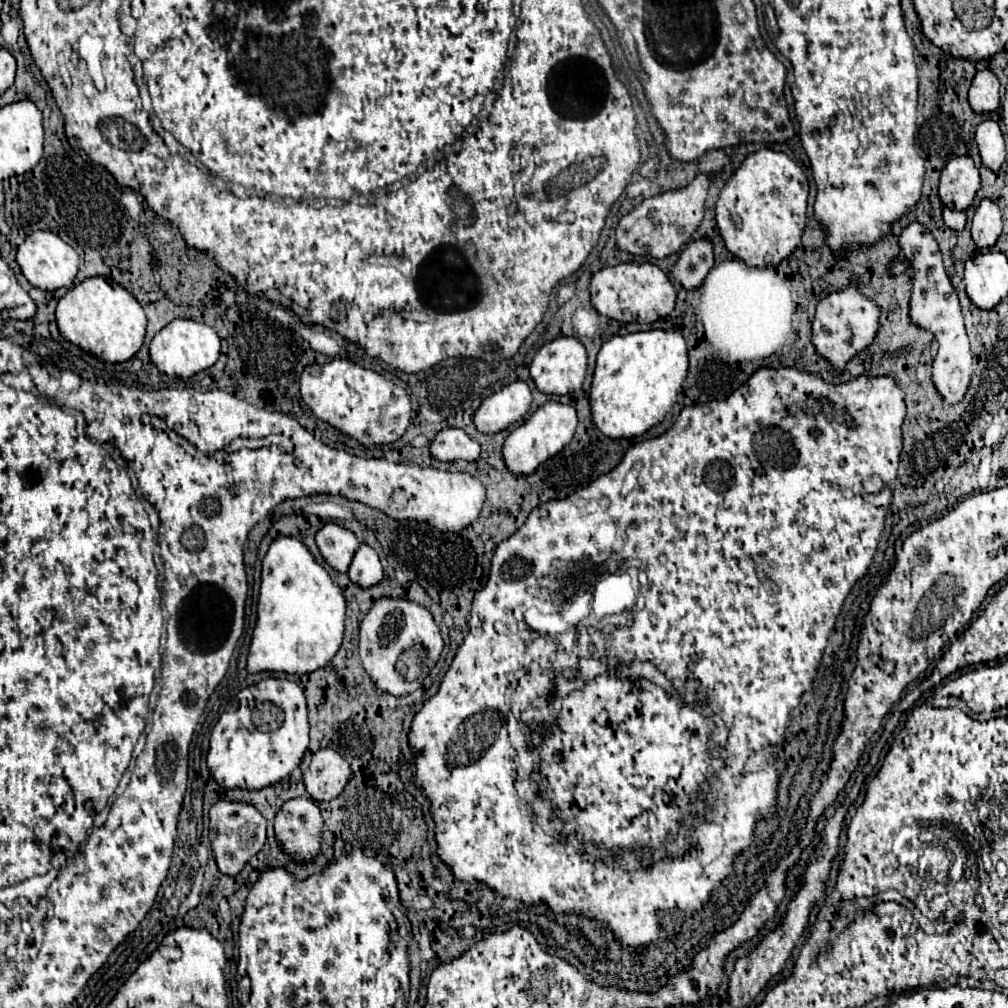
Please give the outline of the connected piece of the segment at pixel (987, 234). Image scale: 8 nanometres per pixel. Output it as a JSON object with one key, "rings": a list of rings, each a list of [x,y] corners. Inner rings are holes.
{"rings":[[[982,199],[972,219],[972,239],[978,247],[992,247],[1002,233],[1002,215],[994,201]]]}

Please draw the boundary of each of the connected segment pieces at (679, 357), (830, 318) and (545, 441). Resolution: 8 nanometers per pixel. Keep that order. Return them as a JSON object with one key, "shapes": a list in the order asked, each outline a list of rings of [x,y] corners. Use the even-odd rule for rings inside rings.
{"shapes":[[[[644,331],[616,335],[606,341],[598,353],[596,371],[590,389],[594,425],[612,439],[636,437],[658,425],[676,405],[688,371],[688,349],[680,333]]],[[[852,281],[848,289],[832,293],[818,303],[816,317],[812,321],[812,343],[816,351],[836,367],[836,371],[842,371],[856,353],[872,343],[878,331],[878,315],[878,305],[874,301],[868,301],[860,291],[856,291],[856,283]]],[[[556,401],[544,403],[542,407],[536,409],[534,415],[530,415],[520,427],[516,427],[506,439],[504,449],[502,449],[506,467],[512,469],[514,473],[532,473],[542,461],[560,453],[560,449],[564,449],[572,441],[576,425],[578,425],[578,417],[572,405],[564,405]]]]}

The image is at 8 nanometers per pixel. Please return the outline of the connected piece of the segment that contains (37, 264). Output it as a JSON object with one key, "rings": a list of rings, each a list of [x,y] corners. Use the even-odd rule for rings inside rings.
{"rings":[[[34,231],[18,247],[16,261],[18,261],[24,277],[30,281],[30,285],[34,285],[34,287],[38,287],[42,291],[56,291],[60,287],[70,287],[72,285],[72,281],[74,281],[74,277],[78,273],[80,257],[56,233],[52,233],[52,231]]]}

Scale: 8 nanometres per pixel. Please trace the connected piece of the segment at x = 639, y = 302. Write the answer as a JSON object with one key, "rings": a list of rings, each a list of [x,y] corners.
{"rings":[[[620,263],[600,269],[590,281],[590,301],[594,309],[620,323],[654,323],[674,309],[676,289],[668,275],[652,263]]]}

